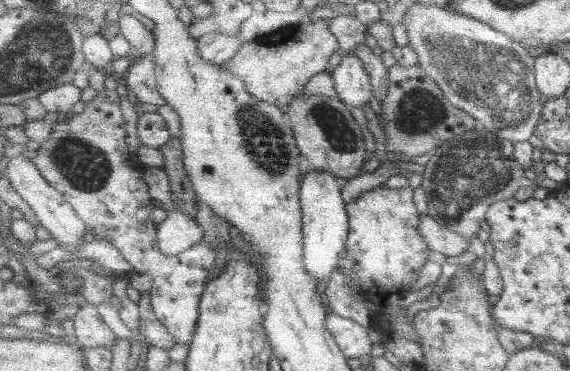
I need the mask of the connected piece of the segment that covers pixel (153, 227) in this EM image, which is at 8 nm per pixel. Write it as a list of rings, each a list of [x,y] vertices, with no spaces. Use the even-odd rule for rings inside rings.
[[[105,91],[94,96],[95,101],[87,103],[78,114],[70,114],[62,123],[55,123],[50,138],[37,149],[33,160],[45,179],[58,189],[66,200],[75,208],[77,215],[85,222],[87,231],[95,235],[95,239],[104,239],[111,243],[120,255],[132,265],[136,275],[149,275],[152,288],[152,309],[166,327],[175,343],[193,343],[195,331],[200,317],[201,299],[209,275],[215,269],[215,250],[203,239],[193,247],[186,249],[181,255],[165,255],[158,246],[158,225],[153,223],[151,213],[155,209],[155,199],[151,198],[151,187],[147,187],[147,179],[143,179],[144,166],[138,163],[136,153],[128,151],[127,131],[123,128],[125,119],[119,103],[111,101]]]

